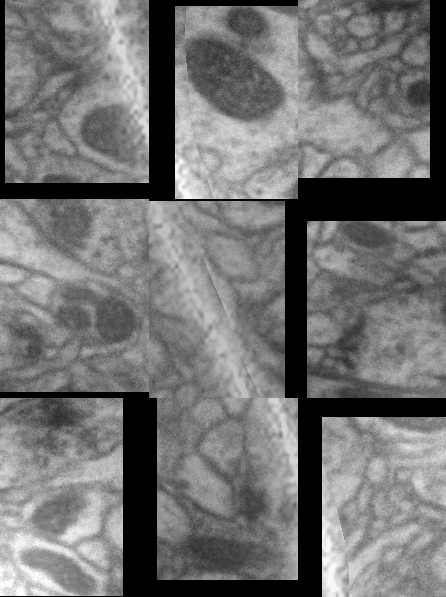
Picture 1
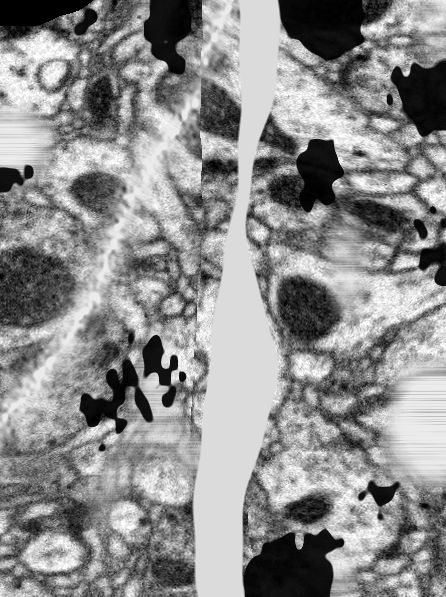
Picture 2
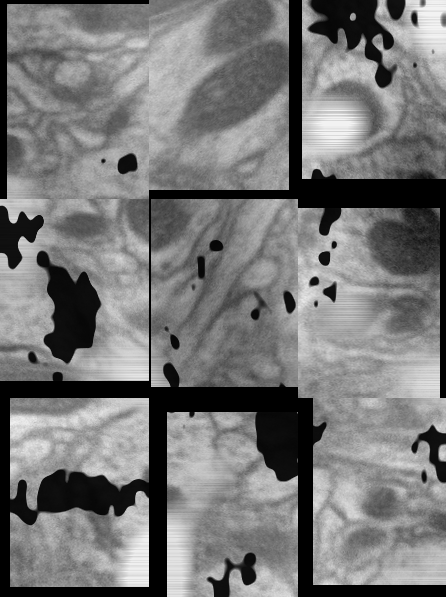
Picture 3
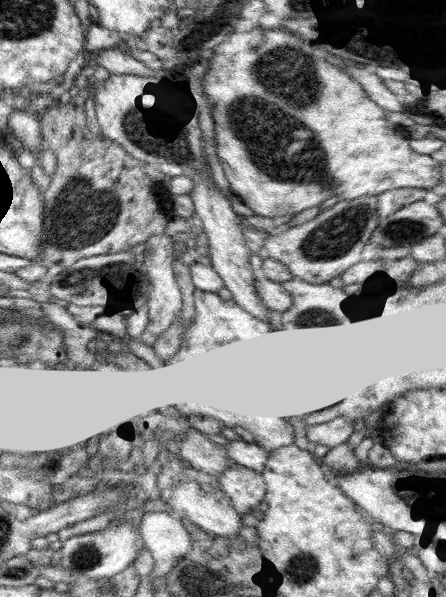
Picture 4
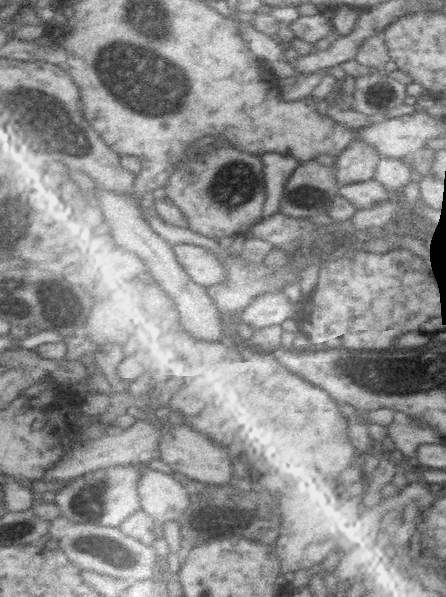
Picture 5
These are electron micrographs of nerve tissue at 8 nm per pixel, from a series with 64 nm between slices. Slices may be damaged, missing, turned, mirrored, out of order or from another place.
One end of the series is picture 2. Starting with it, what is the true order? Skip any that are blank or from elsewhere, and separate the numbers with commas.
2, 4, 3, 5, 1

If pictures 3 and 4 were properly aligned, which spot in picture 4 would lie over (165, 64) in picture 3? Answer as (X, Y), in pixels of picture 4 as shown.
(346, 102)

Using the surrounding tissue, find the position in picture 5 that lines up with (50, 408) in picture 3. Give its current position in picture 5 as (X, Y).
(391, 390)

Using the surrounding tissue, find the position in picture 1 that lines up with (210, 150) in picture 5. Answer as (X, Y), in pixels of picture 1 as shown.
(293, 160)

